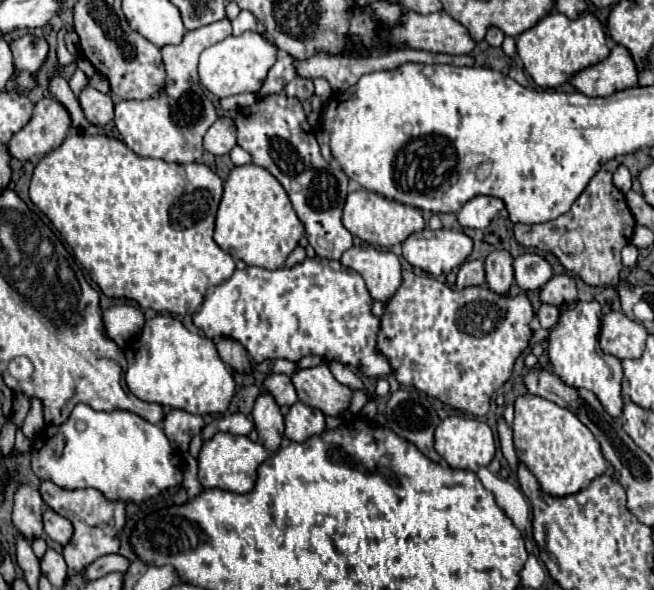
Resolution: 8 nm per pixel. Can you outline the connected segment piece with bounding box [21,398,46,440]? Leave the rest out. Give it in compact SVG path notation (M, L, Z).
M31 400L31 410L25 418L21 430L23 434L29 439L35 439L44 429L45 419L43 410L41 410L41 402L39 400Z

